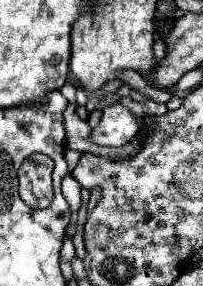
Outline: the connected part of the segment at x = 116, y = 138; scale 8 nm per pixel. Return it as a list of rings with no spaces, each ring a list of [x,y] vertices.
[[[113,104],[103,110],[101,122],[91,130],[91,142],[97,146],[123,146],[137,134],[137,116],[123,104]]]

